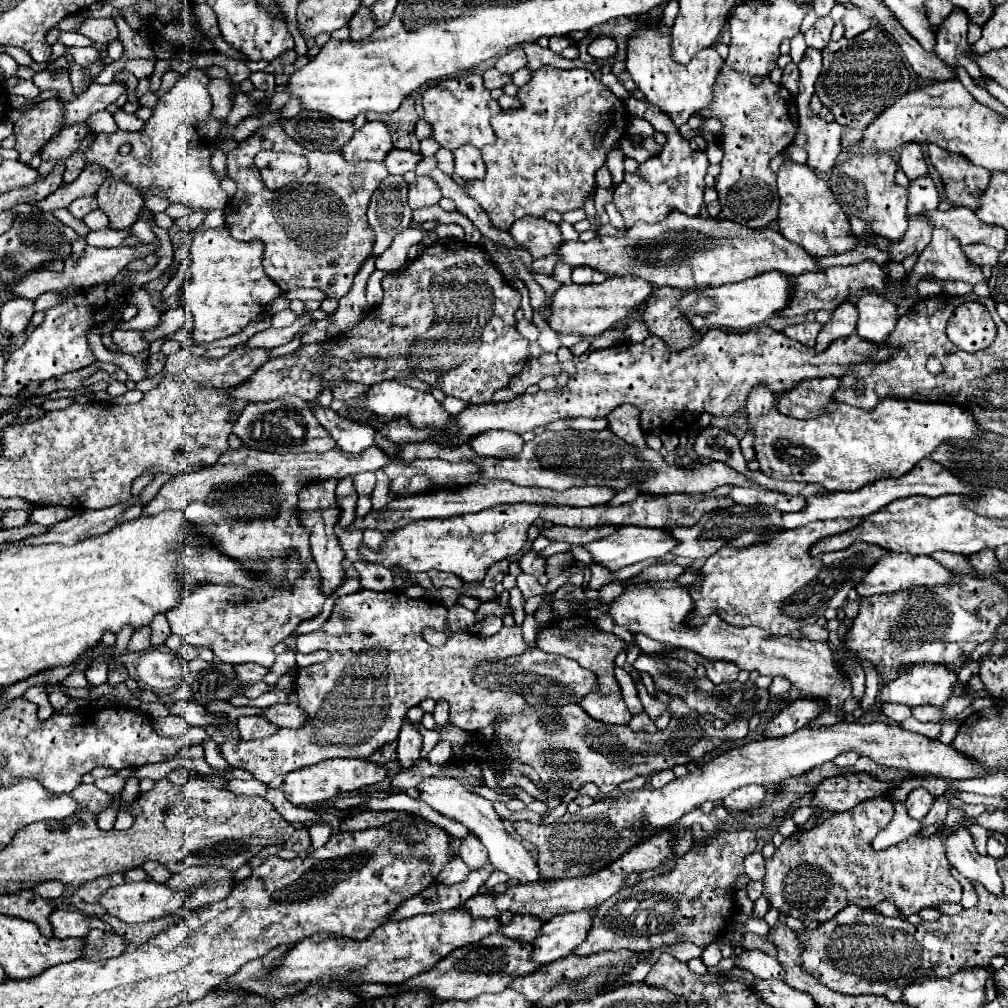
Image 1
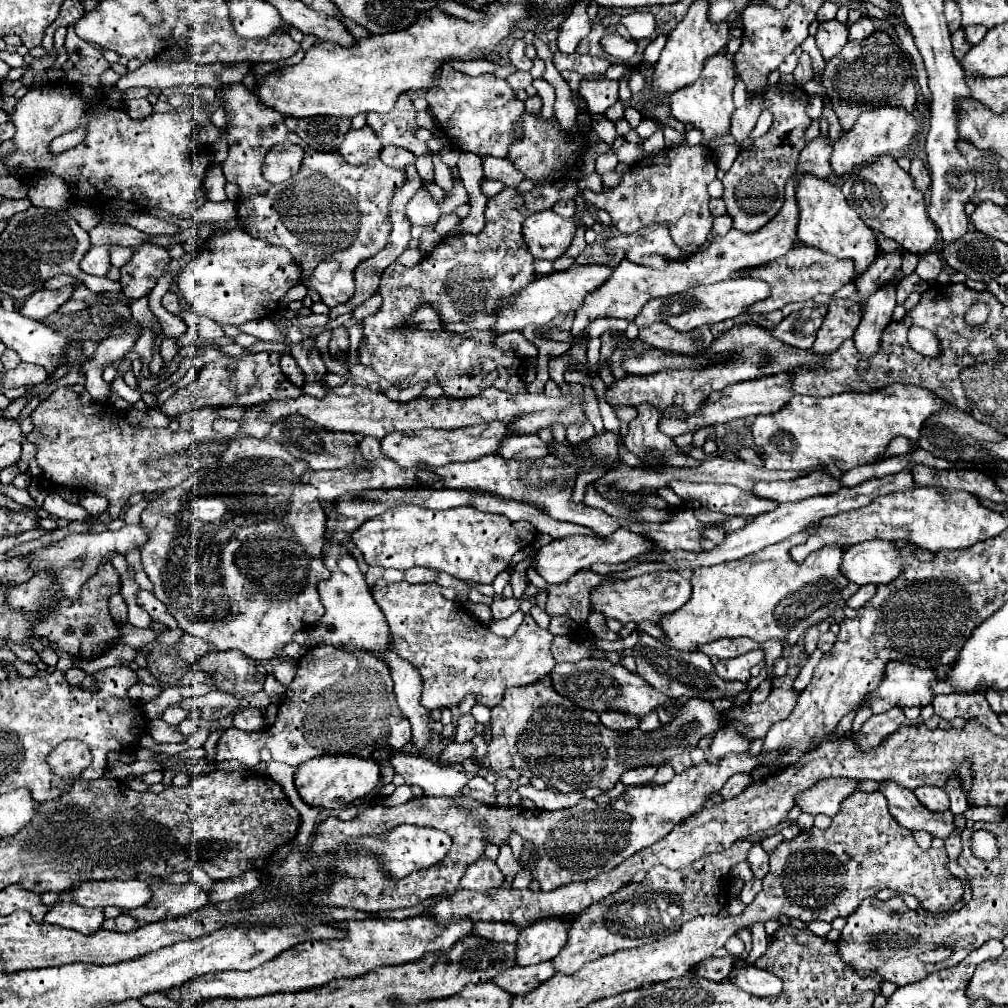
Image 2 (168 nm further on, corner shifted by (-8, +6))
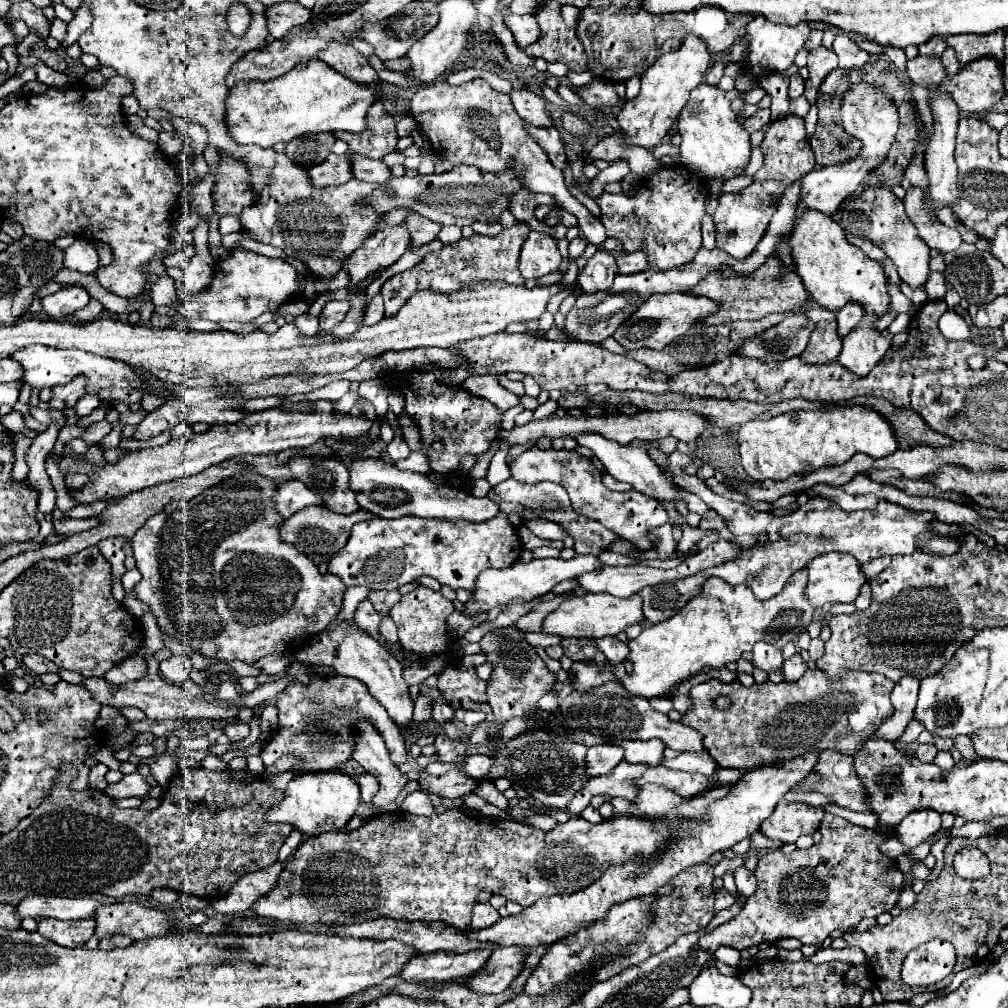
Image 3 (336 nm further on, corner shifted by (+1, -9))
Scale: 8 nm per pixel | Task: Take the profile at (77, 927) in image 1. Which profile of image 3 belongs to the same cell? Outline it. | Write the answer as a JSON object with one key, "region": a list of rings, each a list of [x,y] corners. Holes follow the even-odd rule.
{"region":[[[42,918],[38,922],[38,932],[52,940],[58,946],[66,948],[80,948],[86,944],[86,940],[94,934],[96,922],[94,918],[86,920],[72,920],[72,922],[62,922],[56,918]]]}

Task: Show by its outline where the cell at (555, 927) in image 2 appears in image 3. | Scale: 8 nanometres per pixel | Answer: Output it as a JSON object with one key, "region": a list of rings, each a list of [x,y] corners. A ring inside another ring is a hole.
{"region":[[[496,948],[484,968],[480,968],[476,976],[468,978],[464,986],[468,986],[476,994],[504,992],[520,974],[526,956],[528,952],[518,952],[518,948]]]}

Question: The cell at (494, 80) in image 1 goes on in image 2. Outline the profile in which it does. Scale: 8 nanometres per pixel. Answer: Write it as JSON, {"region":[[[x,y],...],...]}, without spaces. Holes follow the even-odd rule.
{"region":[[[515,71],[515,73],[509,75],[505,81],[509,83],[511,89],[525,89],[527,85],[531,85],[533,77],[531,77],[527,71]]]}

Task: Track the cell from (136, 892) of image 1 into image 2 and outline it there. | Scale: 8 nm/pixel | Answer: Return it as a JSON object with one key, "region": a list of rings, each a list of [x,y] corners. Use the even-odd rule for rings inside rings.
{"region":[[[129,879],[129,881],[89,881],[83,883],[79,887],[75,887],[71,891],[73,899],[83,905],[83,907],[107,907],[107,905],[115,905],[119,909],[135,909],[135,907],[143,907],[151,901],[151,889],[145,881],[141,879]]]}

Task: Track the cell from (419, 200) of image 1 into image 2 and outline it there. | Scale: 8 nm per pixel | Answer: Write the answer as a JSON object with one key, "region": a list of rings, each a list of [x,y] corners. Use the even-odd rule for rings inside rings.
{"region":[[[423,185],[417,189],[417,193],[411,197],[407,203],[407,217],[411,217],[413,225],[423,225],[423,227],[433,227],[441,215],[439,203],[431,197],[427,187]]]}

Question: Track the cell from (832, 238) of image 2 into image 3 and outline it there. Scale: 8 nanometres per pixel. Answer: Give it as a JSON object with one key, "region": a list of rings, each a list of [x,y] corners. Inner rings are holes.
{"region":[[[804,210],[804,216],[796,222],[796,228],[790,236],[790,246],[796,262],[796,272],[802,278],[806,292],[824,308],[828,310],[840,310],[848,302],[856,302],[864,308],[866,314],[876,314],[878,318],[884,316],[890,310],[890,294],[886,290],[886,276],[880,266],[880,262],[868,258],[858,246],[850,244],[844,236],[844,230],[838,222],[834,222],[830,216],[814,210]]]}

